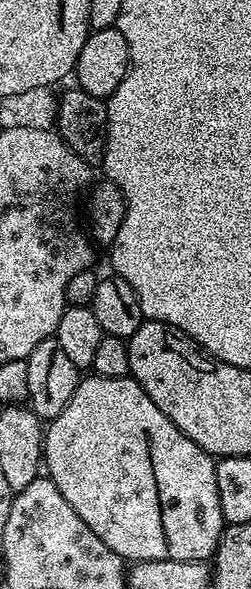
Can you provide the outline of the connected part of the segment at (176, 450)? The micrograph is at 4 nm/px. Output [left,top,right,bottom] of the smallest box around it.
[43,374,226,561]

